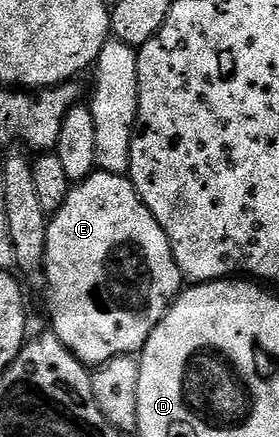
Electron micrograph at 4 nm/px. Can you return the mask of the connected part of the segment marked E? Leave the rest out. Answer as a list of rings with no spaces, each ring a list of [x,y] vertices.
[[[97,172],[88,177],[84,182],[77,182],[69,190],[62,208],[57,214],[51,215],[46,236],[46,260],[44,261],[44,276],[46,279],[46,291],[48,290],[48,310],[52,313],[51,333],[63,344],[74,357],[85,366],[95,368],[104,362],[114,360],[123,354],[136,356],[143,351],[144,346],[150,340],[154,328],[166,316],[166,312],[176,301],[182,290],[180,269],[174,260],[174,252],[170,248],[170,240],[166,232],[154,220],[154,216],[146,209],[144,202],[138,196],[132,179],[123,174],[106,174]]]

